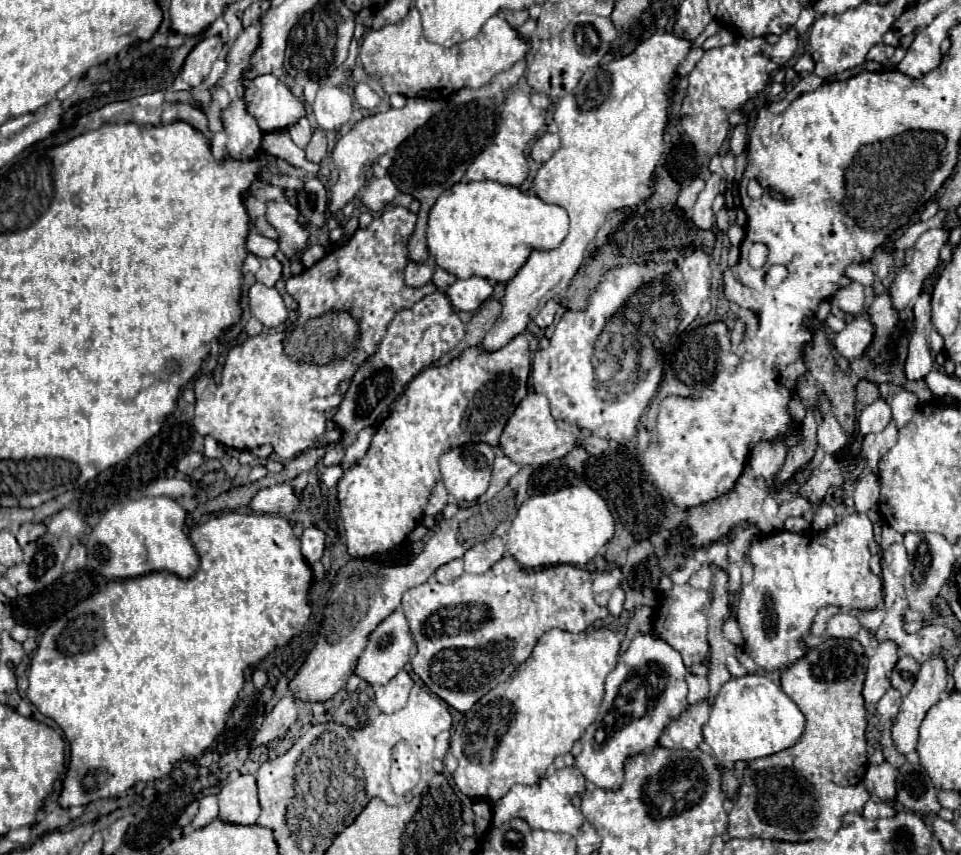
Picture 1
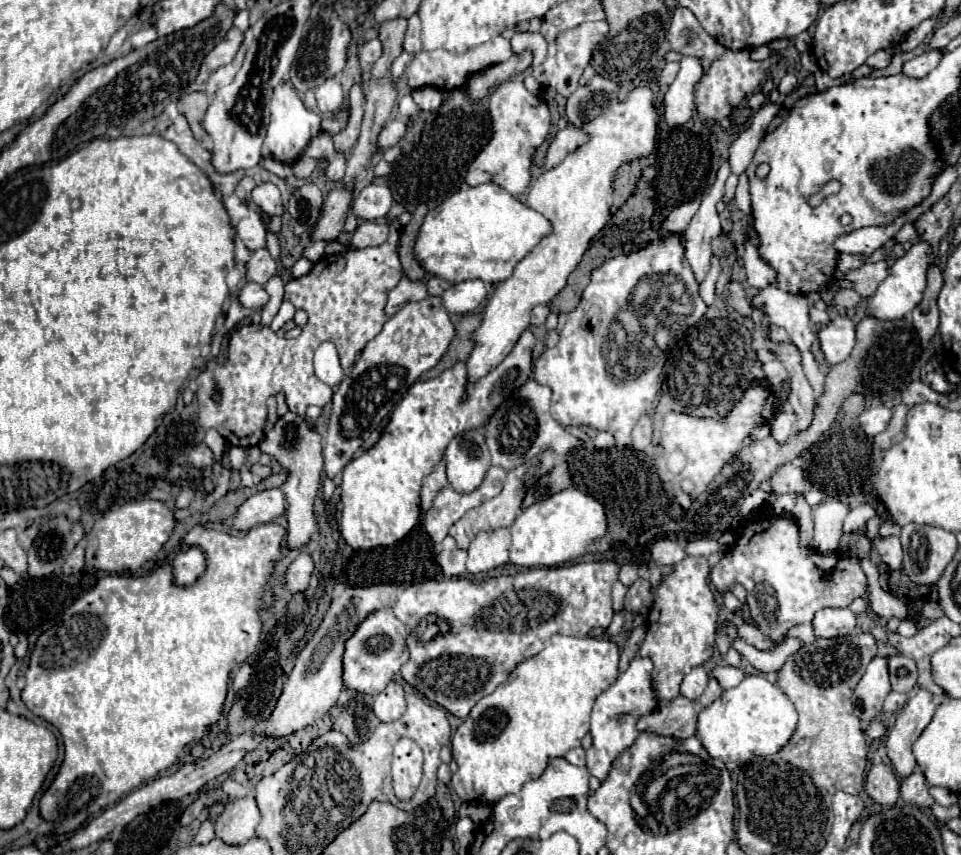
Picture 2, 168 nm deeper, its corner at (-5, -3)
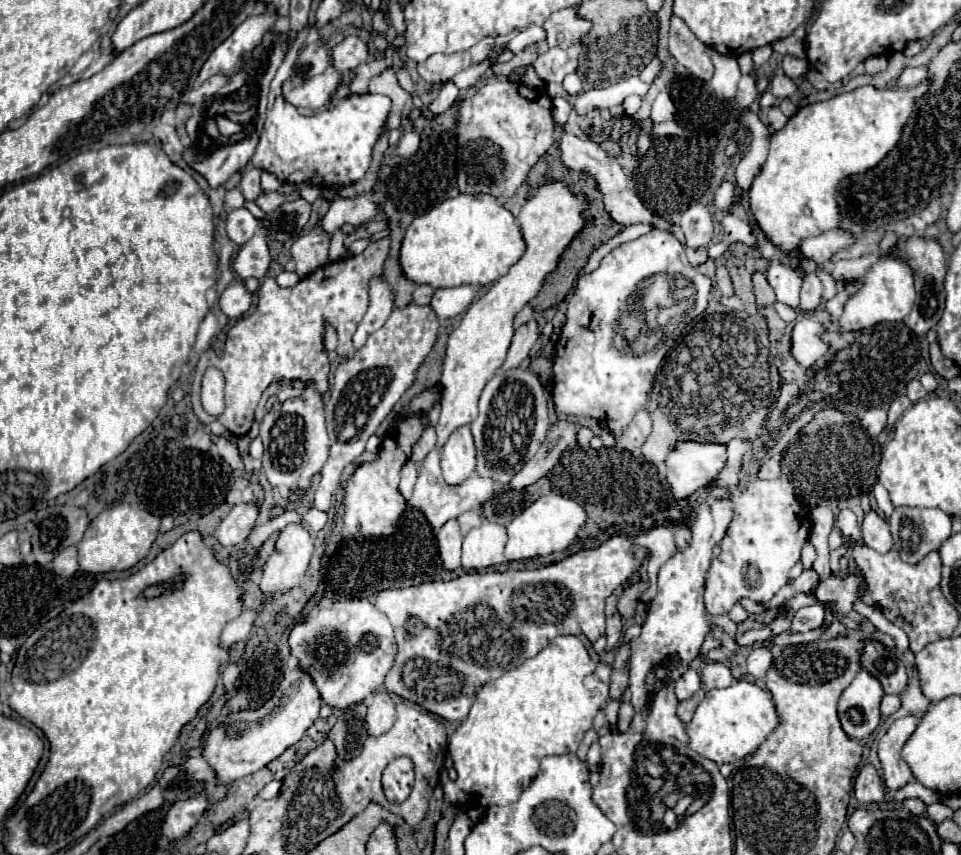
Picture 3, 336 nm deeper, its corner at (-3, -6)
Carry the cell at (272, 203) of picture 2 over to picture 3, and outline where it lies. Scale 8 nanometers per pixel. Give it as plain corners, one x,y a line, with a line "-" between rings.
252,168
252,170
246,170
242,174
242,194
246,200
256,200
260,194
262,194
262,188
260,188
260,176
262,174
261,170
258,168

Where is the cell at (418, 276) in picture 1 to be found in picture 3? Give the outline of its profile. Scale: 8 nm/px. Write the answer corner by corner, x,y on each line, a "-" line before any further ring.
370,280
370,308
364,314
356,334
354,334
354,346
362,348
366,338
380,330
386,318
390,316
394,308
394,294
390,294
390,286
386,286
384,280

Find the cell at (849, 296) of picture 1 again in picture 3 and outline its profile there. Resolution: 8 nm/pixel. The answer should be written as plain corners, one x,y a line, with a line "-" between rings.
816,272
816,274
818,274
818,278
820,278
820,280
822,280
822,284
824,284
822,298
824,298
824,300
834,298
834,294
836,294
836,280
834,280
828,272

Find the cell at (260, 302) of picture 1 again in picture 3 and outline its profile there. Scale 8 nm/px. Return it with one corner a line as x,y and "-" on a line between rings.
234,282
220,296
220,308
228,318
244,316
252,306
252,294
242,282

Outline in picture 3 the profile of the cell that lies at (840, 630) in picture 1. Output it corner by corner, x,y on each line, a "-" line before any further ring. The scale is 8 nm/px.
820,604
800,608
792,618
792,632
810,632
814,628
826,628
826,610

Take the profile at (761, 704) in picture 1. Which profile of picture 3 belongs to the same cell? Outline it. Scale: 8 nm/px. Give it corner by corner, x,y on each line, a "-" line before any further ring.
738,680
728,688
710,690
696,708
694,718
686,728
692,750
696,750
704,758
714,760
716,764
734,764
758,750
758,746
766,742
776,726
778,712
770,698
770,692
762,690
752,682

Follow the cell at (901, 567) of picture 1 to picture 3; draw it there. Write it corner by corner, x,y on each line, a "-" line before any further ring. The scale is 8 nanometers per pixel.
872,510
870,514
864,516
864,522
862,522
862,534
864,534
866,546
878,550
880,554
890,552
892,546
894,546
888,524
886,524
874,510

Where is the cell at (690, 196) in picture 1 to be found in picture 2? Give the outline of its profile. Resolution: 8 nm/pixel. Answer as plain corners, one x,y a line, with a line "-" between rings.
690,201
690,203
684,203
680,207
674,207
664,219
662,229
670,231
670,233
682,233
688,227
696,209
698,209
698,201

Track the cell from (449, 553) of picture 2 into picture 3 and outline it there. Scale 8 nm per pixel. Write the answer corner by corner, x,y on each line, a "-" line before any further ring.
448,520
438,532
438,550
446,570
460,568
462,556
462,534
456,520

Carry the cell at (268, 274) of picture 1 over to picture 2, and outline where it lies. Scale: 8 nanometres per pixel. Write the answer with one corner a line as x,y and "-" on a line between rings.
258,249
252,253
250,261
246,263
246,279
264,285
272,275
276,275
278,265
268,253
268,249

